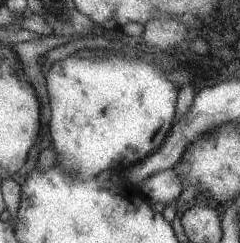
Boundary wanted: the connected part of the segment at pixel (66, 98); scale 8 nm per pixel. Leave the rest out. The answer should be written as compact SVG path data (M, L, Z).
M110 52L101 60L95 58L88 60L80 58L78 55L72 55L51 64L47 68L47 75L45 75L45 83L47 83L47 95L49 95L49 105L51 105L51 119L49 121L49 135L51 135L51 147L56 154L56 165L62 168L65 174L77 175L79 180L87 180L95 178L99 173L105 170L113 170L115 173L125 171L127 167L133 166L141 162L147 155L157 150L161 146L163 139L168 135L170 128L173 125L175 104L178 91L173 86L171 75L163 73L159 67L149 65L143 61L137 61L135 54L132 52Z

